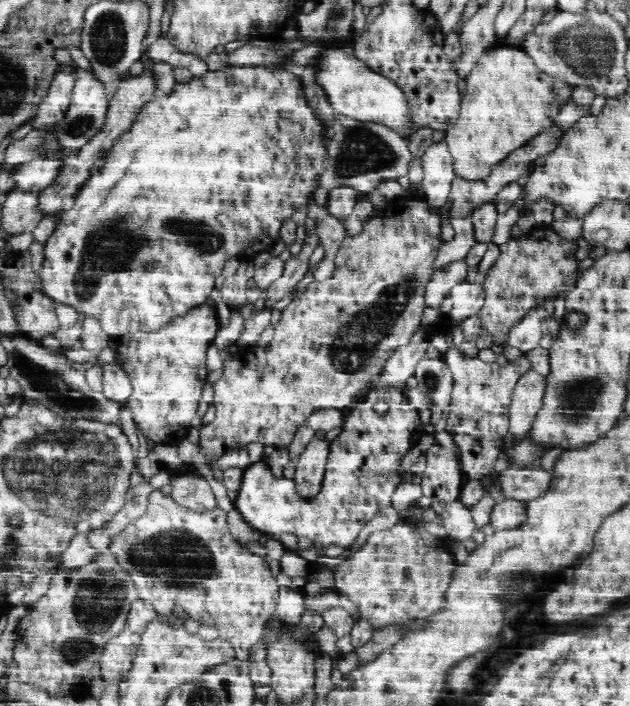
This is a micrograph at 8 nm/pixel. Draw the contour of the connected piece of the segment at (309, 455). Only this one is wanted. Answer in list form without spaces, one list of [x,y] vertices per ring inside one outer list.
[[[332,435],[323,440],[312,439],[304,454],[301,454],[294,476],[298,484],[298,494],[312,496],[319,492],[330,454]]]

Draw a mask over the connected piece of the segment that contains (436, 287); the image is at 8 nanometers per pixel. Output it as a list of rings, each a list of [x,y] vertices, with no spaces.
[[[466,256],[450,261],[441,272],[436,271],[435,276],[432,276],[430,290],[426,296],[428,307],[440,308],[442,299],[456,285],[466,281],[468,272],[470,272],[470,263],[468,263]]]

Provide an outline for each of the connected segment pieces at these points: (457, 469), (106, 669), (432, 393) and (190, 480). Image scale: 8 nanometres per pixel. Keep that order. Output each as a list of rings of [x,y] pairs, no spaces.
[[[435,442],[425,456],[426,468],[420,484],[424,495],[444,502],[458,499],[463,470],[456,452]]]
[[[125,625],[118,636],[108,639],[101,659],[101,677],[108,683],[122,682],[132,669],[142,632]]]
[[[426,353],[415,364],[414,376],[418,380],[418,390],[431,398],[431,424],[440,421],[443,406],[449,403],[453,389],[453,374],[441,355],[431,356]]]
[[[198,474],[183,475],[172,478],[171,495],[186,507],[201,513],[218,508],[218,501],[210,487],[210,481]]]

